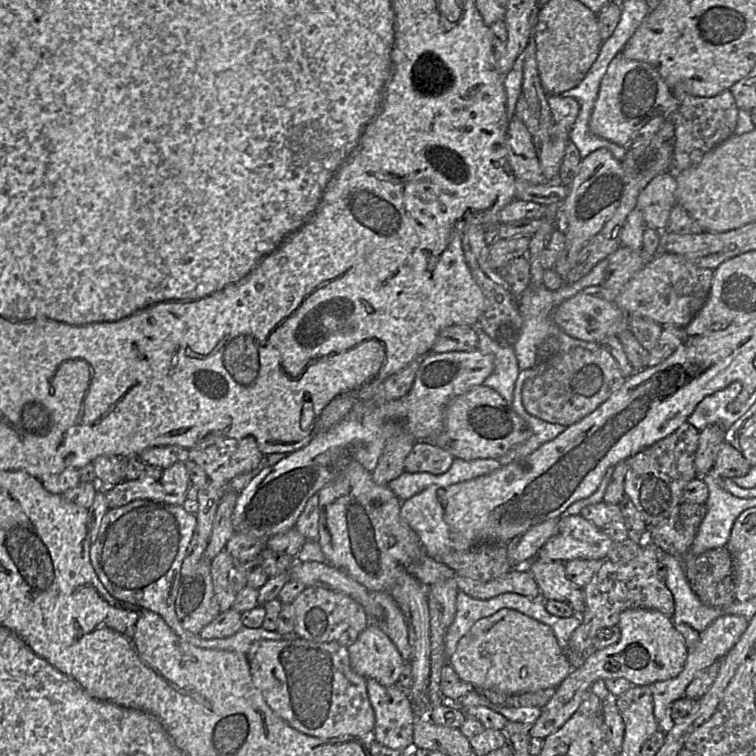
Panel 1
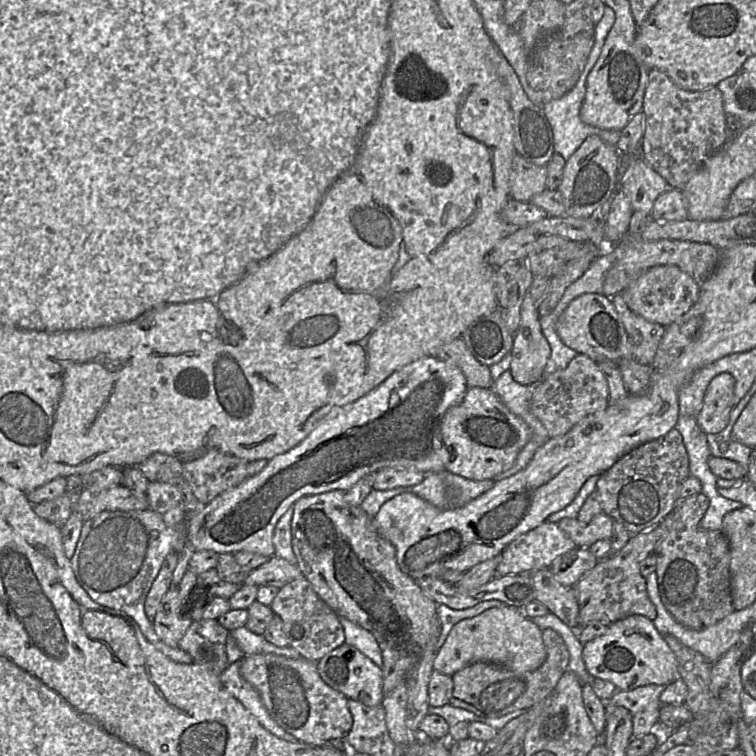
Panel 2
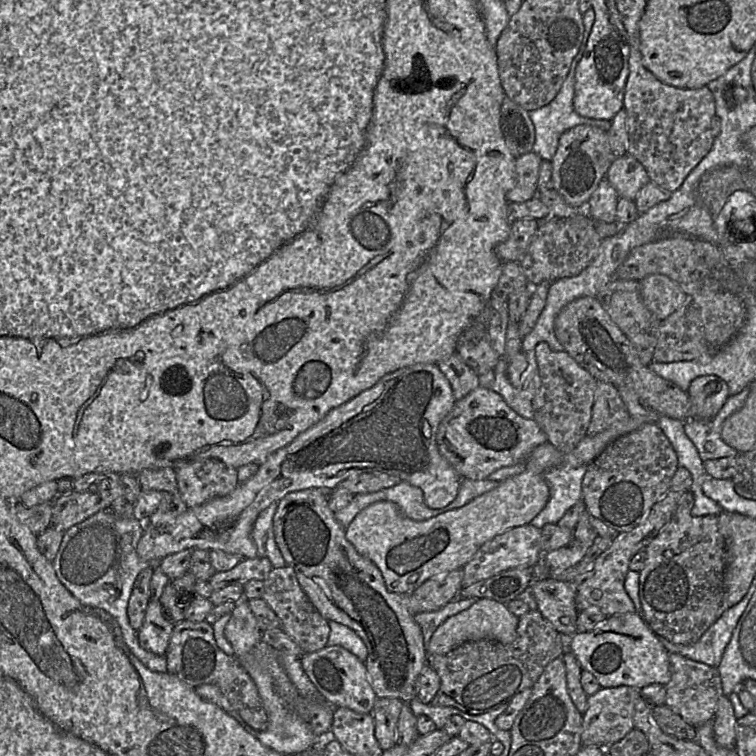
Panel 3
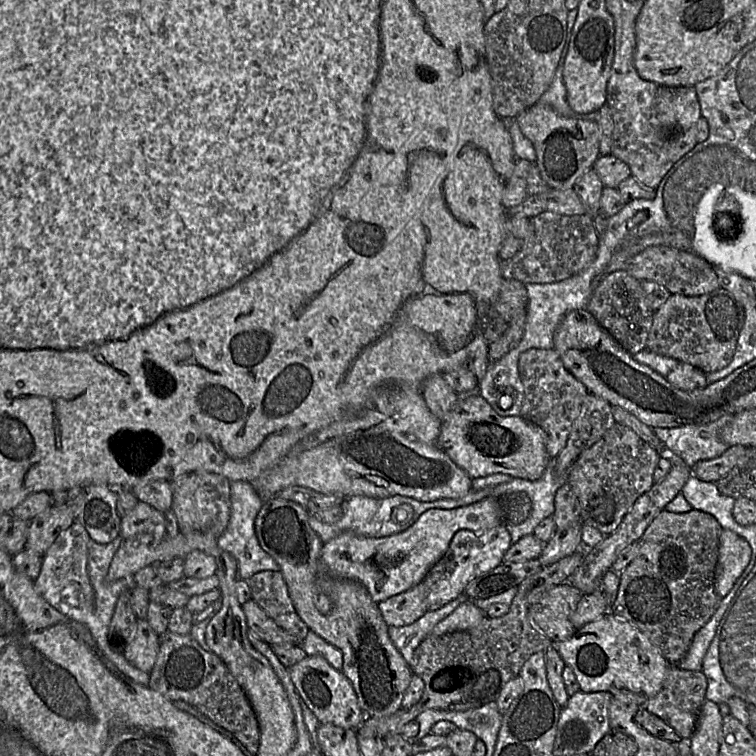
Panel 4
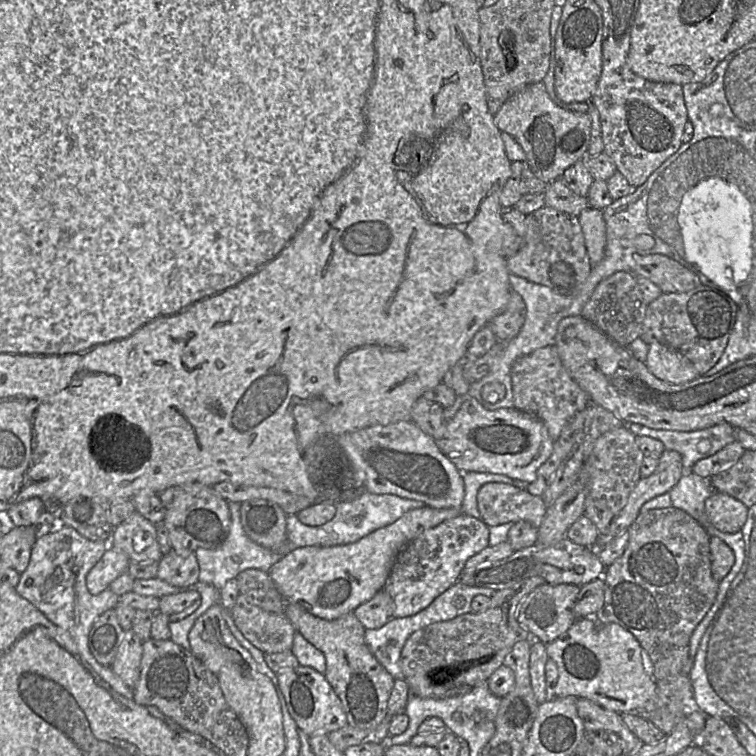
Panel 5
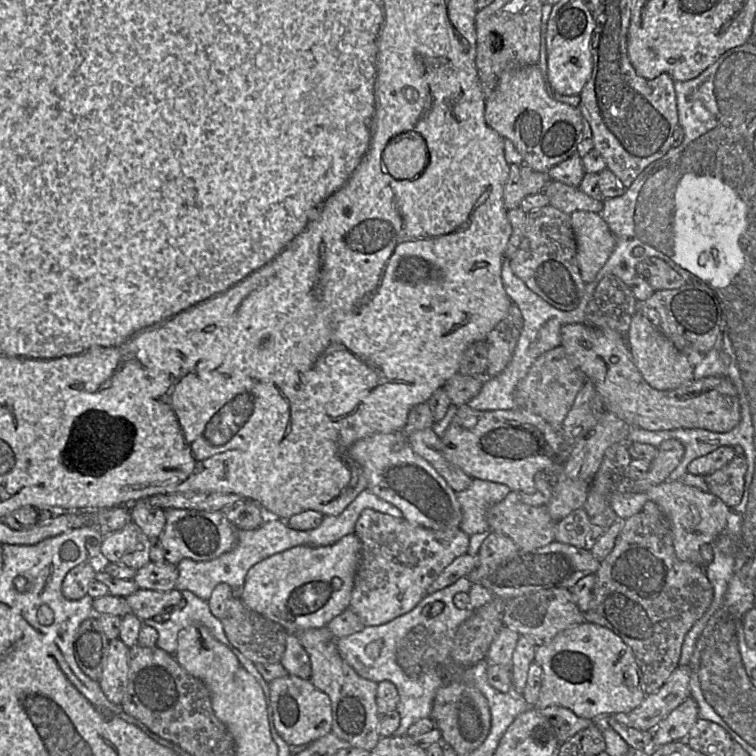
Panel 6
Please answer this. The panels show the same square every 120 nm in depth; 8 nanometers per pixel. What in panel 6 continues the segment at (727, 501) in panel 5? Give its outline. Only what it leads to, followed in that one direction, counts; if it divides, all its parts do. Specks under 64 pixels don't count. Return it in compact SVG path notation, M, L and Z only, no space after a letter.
M668 480L644 491L650 501L658 505L671 523L673 544L677 557L703 567L701 547L711 544L726 532L728 517L732 511L719 497L709 491L689 486L681 480Z

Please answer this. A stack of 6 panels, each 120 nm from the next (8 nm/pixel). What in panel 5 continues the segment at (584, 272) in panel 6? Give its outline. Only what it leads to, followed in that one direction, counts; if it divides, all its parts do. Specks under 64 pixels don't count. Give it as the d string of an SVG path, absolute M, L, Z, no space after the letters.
M588 207L578 216L592 266L599 263L606 248L606 222L601 209Z

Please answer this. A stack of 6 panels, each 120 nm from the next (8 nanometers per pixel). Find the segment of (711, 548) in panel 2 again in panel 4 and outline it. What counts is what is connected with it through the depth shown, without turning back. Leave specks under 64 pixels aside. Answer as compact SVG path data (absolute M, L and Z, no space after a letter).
M694 508L683 513L663 510L639 540L640 549L635 559L620 572L618 592L610 604L609 613L640 629L670 666L677 666L686 656L694 636L714 615L722 599L715 588L722 530L717 519L707 512Z

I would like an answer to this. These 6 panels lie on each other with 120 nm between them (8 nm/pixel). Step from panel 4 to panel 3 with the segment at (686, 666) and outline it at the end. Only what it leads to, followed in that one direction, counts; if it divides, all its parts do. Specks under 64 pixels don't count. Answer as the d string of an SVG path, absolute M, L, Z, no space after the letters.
M747 595L736 605L728 609L694 643L674 644L663 637L658 637L669 653L678 653L684 657L708 666L718 666L732 633L745 611L751 595Z

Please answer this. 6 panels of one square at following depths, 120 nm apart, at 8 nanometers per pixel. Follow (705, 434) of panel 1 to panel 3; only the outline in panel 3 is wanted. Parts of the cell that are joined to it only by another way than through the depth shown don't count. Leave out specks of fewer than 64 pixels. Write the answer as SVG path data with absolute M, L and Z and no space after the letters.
M716 375L693 379L687 392L692 402L694 418L705 420L713 418L729 397L727 383Z

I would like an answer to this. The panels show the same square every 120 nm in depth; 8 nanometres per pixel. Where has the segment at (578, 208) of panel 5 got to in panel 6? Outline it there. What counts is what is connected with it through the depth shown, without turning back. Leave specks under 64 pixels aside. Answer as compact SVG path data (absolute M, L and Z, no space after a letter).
M551 180L544 192L549 203L566 214L576 210L586 210L600 213L603 200L595 199L584 193L579 187L573 187L563 182Z

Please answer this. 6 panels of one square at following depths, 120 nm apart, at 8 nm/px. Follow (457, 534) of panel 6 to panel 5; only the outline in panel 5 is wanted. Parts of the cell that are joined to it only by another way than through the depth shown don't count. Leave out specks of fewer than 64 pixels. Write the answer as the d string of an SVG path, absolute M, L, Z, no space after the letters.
M460 514L425 530L397 555L383 588L394 600L393 617L414 615L459 581L467 560L489 546L489 526L480 518Z

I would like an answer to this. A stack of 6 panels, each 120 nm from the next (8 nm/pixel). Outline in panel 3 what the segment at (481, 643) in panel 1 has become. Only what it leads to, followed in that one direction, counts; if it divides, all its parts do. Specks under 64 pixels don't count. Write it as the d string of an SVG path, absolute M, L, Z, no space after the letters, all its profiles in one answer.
M477 598L477 600L468 609L449 617L437 627L427 644L429 655L447 654L468 641L490 639L510 644L516 639L519 617L512 614L505 604L488 598Z

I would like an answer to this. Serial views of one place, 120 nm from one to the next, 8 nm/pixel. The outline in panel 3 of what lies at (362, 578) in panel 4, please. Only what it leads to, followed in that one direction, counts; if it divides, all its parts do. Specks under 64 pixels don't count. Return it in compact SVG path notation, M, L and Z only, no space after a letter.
M629 416L596 435L585 435L575 448L566 453L547 441L531 452L522 473L501 481L496 488L460 508L426 520L415 521L406 517L390 501L373 503L358 513L345 528L346 538L358 553L379 568L390 592L408 594L428 579L462 568L483 544L495 536L514 527L530 524L549 500L549 486L544 477L548 469L560 465L587 466L611 442L648 422L652 420Z

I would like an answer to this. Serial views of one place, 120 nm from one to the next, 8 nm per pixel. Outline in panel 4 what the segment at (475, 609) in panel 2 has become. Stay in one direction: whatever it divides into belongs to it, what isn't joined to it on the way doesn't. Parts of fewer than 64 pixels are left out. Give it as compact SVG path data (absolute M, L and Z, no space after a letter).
M460 594L445 605L426 612L413 623L401 625L399 627L388 627L391 640L409 665L412 664L412 657L415 649L422 640L431 633L434 626L467 600L470 600L470 598L465 594Z

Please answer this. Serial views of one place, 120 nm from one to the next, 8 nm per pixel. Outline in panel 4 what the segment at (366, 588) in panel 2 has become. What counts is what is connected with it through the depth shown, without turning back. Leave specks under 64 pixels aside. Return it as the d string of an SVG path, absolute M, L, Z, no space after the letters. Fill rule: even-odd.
M273 497L263 500L254 528L259 544L280 566L295 610L310 631L341 650L342 672L349 679L357 694L358 702L367 718L386 717L402 708L402 700L414 675L409 663L391 640L388 627L378 607L365 586L355 580L340 579L328 574L321 564L324 542L309 525L310 513L300 504ZM319 596L326 596L331 602L328 613L317 608Z

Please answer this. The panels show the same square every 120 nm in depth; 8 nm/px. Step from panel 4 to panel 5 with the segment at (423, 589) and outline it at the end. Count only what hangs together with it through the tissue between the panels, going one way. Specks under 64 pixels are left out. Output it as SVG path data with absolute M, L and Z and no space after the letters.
M382 589L372 599L356 607L353 613L366 629L374 629L394 618L394 608L393 598Z

